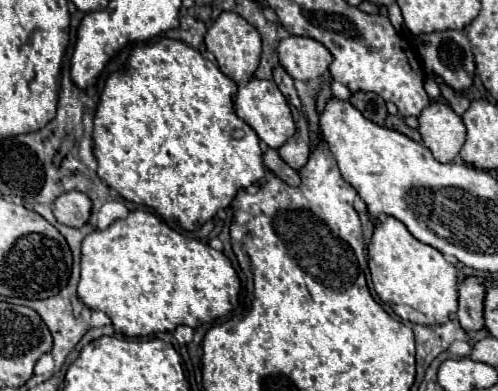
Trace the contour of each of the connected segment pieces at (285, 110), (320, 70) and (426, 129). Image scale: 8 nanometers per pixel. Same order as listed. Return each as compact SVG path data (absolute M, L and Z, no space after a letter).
M250 78L248 82L240 84L238 92L236 92L236 114L252 126L252 130L258 134L258 138L278 150L290 136L294 136L296 132L296 126L294 126L294 120L292 120L292 112L290 112L290 106L284 98L284 94L278 90L278 86L274 84L274 80L258 80L258 78Z
M288 36L276 46L280 66L294 80L316 80L328 72L332 62L330 52L312 38Z
M432 102L422 110L418 116L418 132L438 162L454 162L466 138L462 118L446 102Z

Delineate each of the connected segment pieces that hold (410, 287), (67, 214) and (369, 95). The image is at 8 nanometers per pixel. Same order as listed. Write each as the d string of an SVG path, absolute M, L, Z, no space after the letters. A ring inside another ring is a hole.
M388 216L376 226L368 246L368 266L374 290L384 304L392 308L402 320L414 324L444 324L452 312L458 310L458 272L446 258L432 246L416 240L408 228Z
M76 190L64 192L54 200L56 220L60 224L72 226L72 228L78 228L78 226L86 224L86 220L90 218L90 208L92 208L90 198L82 192L76 192Z
M356 92L356 94L352 94L350 102L352 102L354 108L358 108L362 112L364 118L384 126L388 110L386 110L386 102L378 94L374 94L374 92Z

